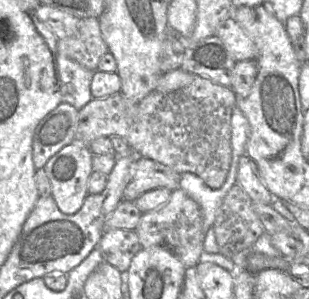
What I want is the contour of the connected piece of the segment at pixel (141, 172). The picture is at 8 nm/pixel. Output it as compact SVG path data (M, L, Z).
M139 157L132 166L132 177L124 189L122 199L135 201L141 194L156 188L176 190L180 188L180 177L180 173L164 164Z

